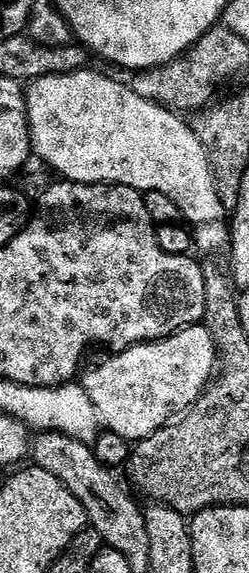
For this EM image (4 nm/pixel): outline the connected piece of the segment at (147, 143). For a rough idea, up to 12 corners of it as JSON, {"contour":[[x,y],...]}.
{"contour":[[93,67],[35,77],[33,156],[163,192],[199,250],[231,244],[193,128]]}

